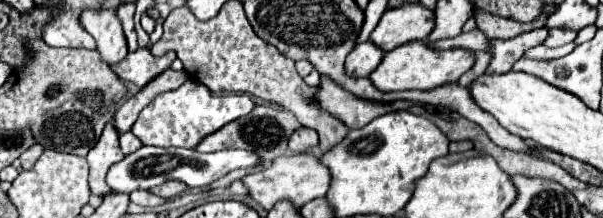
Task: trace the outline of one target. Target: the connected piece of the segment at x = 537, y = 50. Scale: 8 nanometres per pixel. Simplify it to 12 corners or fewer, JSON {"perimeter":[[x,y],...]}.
{"perimeter":[[545,45],[529,49],[525,55],[533,59],[557,59],[575,49],[565,45],[547,49]]}

